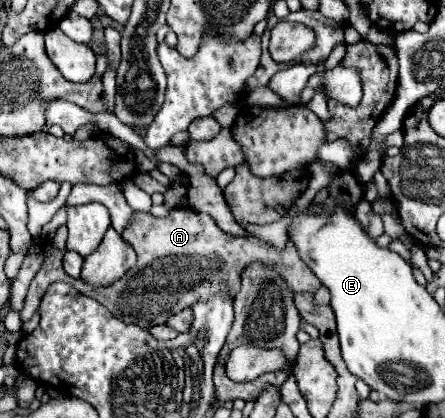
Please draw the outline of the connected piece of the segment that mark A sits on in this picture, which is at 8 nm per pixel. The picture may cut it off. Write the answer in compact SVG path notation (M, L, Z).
M190 207L172 209L166 217L152 217L150 213L134 213L132 225L122 235L124 241L134 247L138 263L118 283L104 289L94 289L82 279L72 279L70 275L66 275L62 269L64 251L44 243L42 245L44 261L30 283L26 303L20 313L22 323L26 323L38 311L42 295L56 281L70 283L82 295L88 295L98 303L102 303L120 321L144 329L162 325L168 321L168 315L176 315L182 309L192 307L196 301L210 299L216 293L226 293L226 289L230 297L236 297L236 293L240 291L240 273L248 263L254 261L260 261L272 269L278 267L280 271L286 271L282 279L288 283L288 289L292 293L314 293L320 287L320 281L302 263L296 247L292 247L290 241L286 249L280 253L272 245L260 241L254 235L250 237L226 235L210 215L198 213Z

